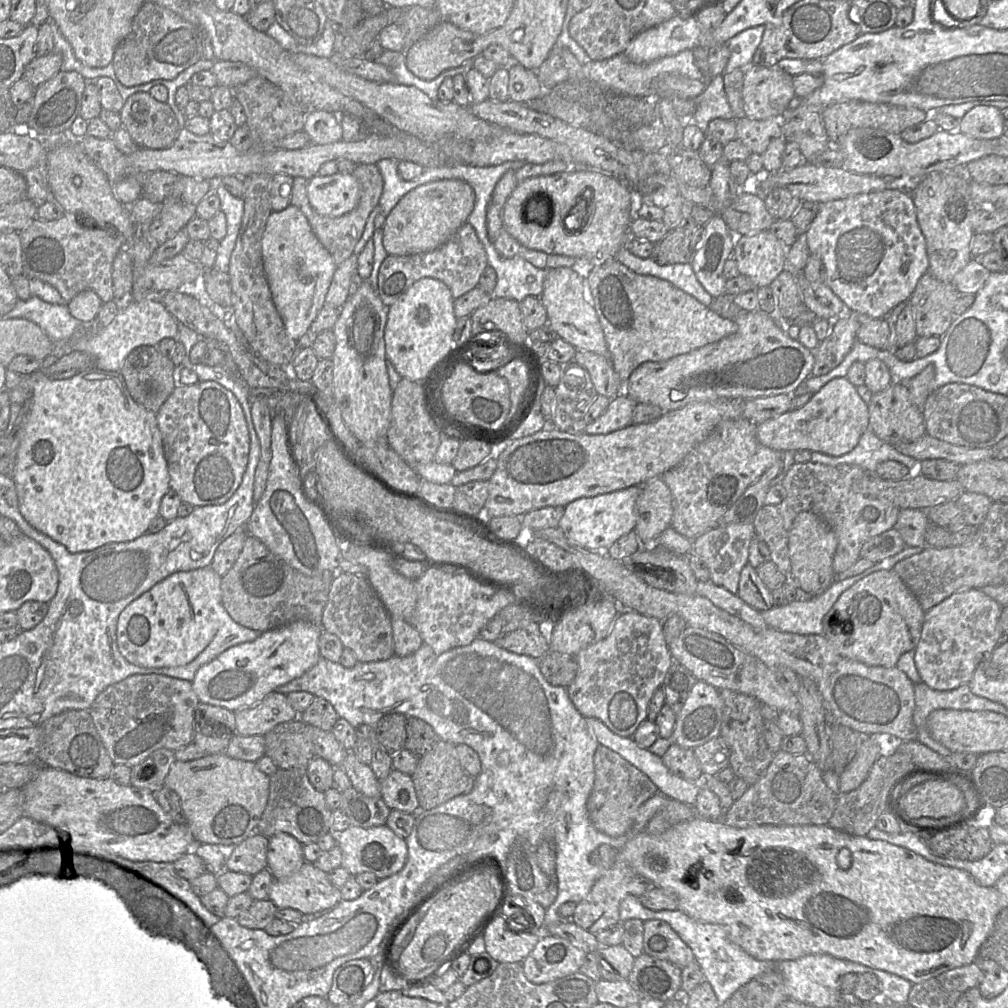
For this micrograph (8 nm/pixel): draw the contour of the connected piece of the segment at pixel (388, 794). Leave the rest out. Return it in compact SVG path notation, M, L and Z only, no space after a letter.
M392 769L380 782L380 794L386 805L407 813L416 813L419 802L411 775Z

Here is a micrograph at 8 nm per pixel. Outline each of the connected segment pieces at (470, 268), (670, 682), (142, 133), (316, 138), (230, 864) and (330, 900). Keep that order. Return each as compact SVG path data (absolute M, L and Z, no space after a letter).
M465 223L446 243L429 252L413 255L388 255L379 269L378 295L386 307L394 304L415 282L422 278L434 278L443 282L451 291L454 299L478 287L479 280L488 266L486 251L471 224Z
M672 663L660 688L665 694L665 704L678 715L698 680L679 663Z
M149 92L131 95L119 113L122 126L139 148L167 149L180 131L170 106L157 101Z
M312 110L306 118L305 132L311 144L325 145L342 140L343 130L338 114L326 110Z
M255 832L237 844L226 863L226 869L254 876L267 869L269 838Z
M309 862L289 878L274 879L268 899L277 908L292 908L303 915L324 913L342 901L340 888L330 882L328 873Z

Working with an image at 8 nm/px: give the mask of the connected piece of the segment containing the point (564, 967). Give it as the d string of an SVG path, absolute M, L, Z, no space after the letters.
M541 936L535 948L522 961L526 978L534 984L544 984L580 972L586 953L570 941Z

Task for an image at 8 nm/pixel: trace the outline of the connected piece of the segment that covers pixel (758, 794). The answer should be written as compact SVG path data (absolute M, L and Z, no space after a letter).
M775 753L764 775L724 811L721 821L735 828L759 825L827 825L838 795L825 783L820 767L805 754Z

